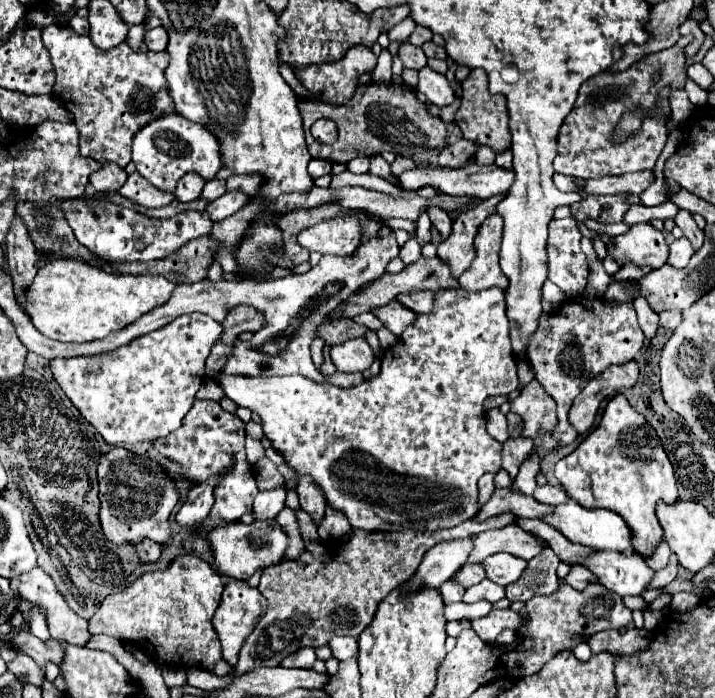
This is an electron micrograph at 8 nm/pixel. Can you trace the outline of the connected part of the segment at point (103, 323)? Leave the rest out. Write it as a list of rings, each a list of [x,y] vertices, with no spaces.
[[[51,260],[39,268],[35,282],[27,288],[27,314],[35,328],[59,342],[91,342],[123,330],[143,314],[163,306],[177,282],[165,276],[107,274],[75,260]]]

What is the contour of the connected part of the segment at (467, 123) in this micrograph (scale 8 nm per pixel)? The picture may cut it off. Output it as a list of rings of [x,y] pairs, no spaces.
[[[481,68],[471,70],[471,74],[463,80],[463,102],[455,114],[455,120],[465,138],[475,140],[479,144],[491,146],[495,152],[503,152],[511,146],[511,130],[507,126],[507,100],[505,96],[493,96],[489,92],[487,74]]]

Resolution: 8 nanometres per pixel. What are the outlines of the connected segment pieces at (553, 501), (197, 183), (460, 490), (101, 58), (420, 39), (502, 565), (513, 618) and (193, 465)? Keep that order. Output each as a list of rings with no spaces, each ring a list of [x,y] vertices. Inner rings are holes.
[[[545,484],[545,486],[537,486],[533,498],[539,500],[539,502],[543,502],[543,504],[557,506],[557,504],[561,504],[561,502],[567,502],[567,500],[569,500],[569,494],[565,492],[563,486],[551,486],[551,484]]]
[[[189,172],[189,174],[185,174],[185,176],[179,180],[179,186],[177,186],[177,190],[175,190],[175,198],[177,198],[179,202],[197,200],[199,194],[201,194],[201,190],[203,190],[203,186],[205,186],[205,180],[203,180],[199,174]]]
[[[461,288],[439,290],[435,294],[435,310],[427,316],[419,314],[415,326],[407,328],[399,342],[385,350],[381,360],[381,372],[373,380],[365,380],[353,388],[337,388],[331,384],[317,384],[303,376],[283,376],[283,378],[247,378],[241,374],[219,374],[219,386],[227,398],[231,398],[237,406],[247,406],[261,418],[265,436],[273,442],[273,446],[285,456],[287,464],[295,468],[299,474],[309,474],[323,486],[327,494],[327,504],[335,510],[347,514],[353,528],[363,530],[401,530],[401,528],[417,528],[419,530],[441,530],[457,526],[479,512],[477,504],[477,480],[485,472],[497,472],[501,468],[501,450],[503,444],[489,436],[485,428],[485,408],[483,402],[489,396],[497,396],[501,392],[513,392],[517,388],[517,362],[511,350],[509,338],[509,320],[505,314],[505,292],[501,288],[489,288],[483,292],[467,292]],[[431,328],[447,328],[447,334],[431,334]]]
[[[57,24],[43,28],[43,44],[51,54],[51,64],[57,74],[53,94],[59,96],[65,108],[69,108],[69,112],[73,114],[73,122],[79,128],[81,154],[95,158],[101,164],[113,162],[125,168],[131,162],[131,138],[135,130],[139,130],[139,126],[145,126],[151,118],[175,110],[171,96],[167,94],[167,82],[165,82],[165,68],[169,66],[169,54],[133,52],[125,42],[103,52],[91,44],[89,36],[81,36],[69,26],[57,26]]]
[[[415,26],[415,32],[411,34],[409,42],[415,44],[415,46],[421,46],[423,42],[427,42],[427,40],[431,40],[431,38],[433,38],[433,32],[431,32],[429,28],[425,28],[425,26]]]
[[[503,552],[493,554],[481,562],[481,566],[485,568],[485,576],[499,586],[507,586],[515,582],[525,570],[525,564],[527,560],[511,556],[511,554],[503,554]]]
[[[491,610],[485,618],[473,620],[471,624],[473,624],[473,630],[477,632],[477,636],[483,642],[491,644],[497,638],[497,634],[505,628],[509,628],[513,632],[519,632],[523,622],[525,622],[525,618],[517,612],[513,612],[513,610]]]
[[[197,400],[195,406],[187,412],[187,418],[183,418],[183,426],[165,438],[153,440],[153,448],[169,460],[177,462],[183,468],[183,476],[193,486],[211,476],[221,480],[213,490],[215,506],[211,510],[211,518],[231,524],[237,522],[243,514],[251,512],[259,488],[255,470],[251,468],[245,454],[245,424],[239,416],[225,412],[219,402]]]

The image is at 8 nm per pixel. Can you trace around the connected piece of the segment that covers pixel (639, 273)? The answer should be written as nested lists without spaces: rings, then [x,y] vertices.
[[[627,262],[624,268],[620,269],[613,275],[613,279],[617,281],[621,280],[638,280],[648,274],[652,269],[648,266],[639,266],[634,262]]]

